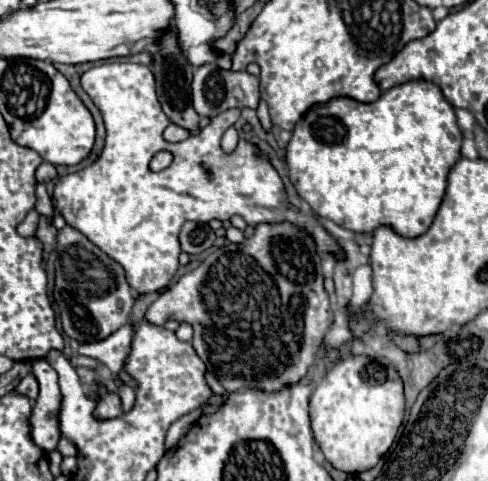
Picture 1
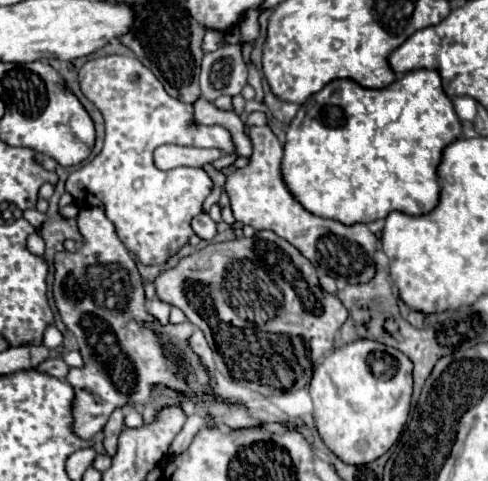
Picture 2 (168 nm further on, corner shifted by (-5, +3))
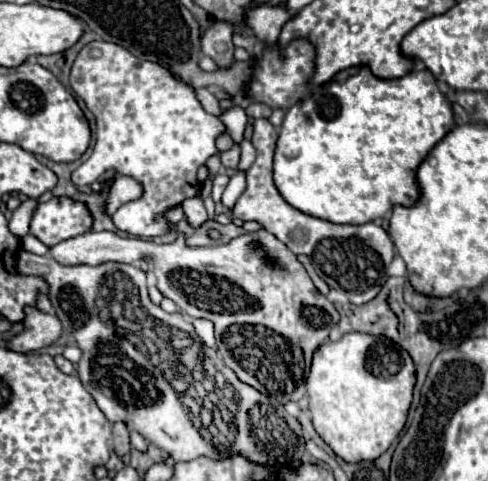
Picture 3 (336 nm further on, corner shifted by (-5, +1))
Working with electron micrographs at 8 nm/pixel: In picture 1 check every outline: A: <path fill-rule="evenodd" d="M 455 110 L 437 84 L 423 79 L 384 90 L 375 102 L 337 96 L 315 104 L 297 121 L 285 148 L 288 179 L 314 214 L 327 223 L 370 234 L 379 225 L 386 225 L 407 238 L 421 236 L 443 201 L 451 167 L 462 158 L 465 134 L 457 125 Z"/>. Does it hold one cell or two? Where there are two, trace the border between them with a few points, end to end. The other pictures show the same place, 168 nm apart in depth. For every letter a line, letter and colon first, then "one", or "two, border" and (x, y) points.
A: one

